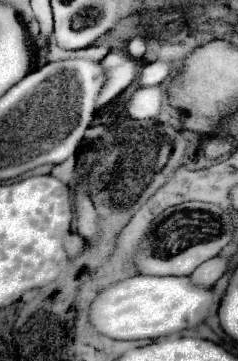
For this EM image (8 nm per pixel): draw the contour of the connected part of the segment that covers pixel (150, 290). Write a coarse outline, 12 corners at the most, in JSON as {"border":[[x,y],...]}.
{"border":[[132,276],[100,290],[90,326],[114,340],[204,322],[212,288]]}

